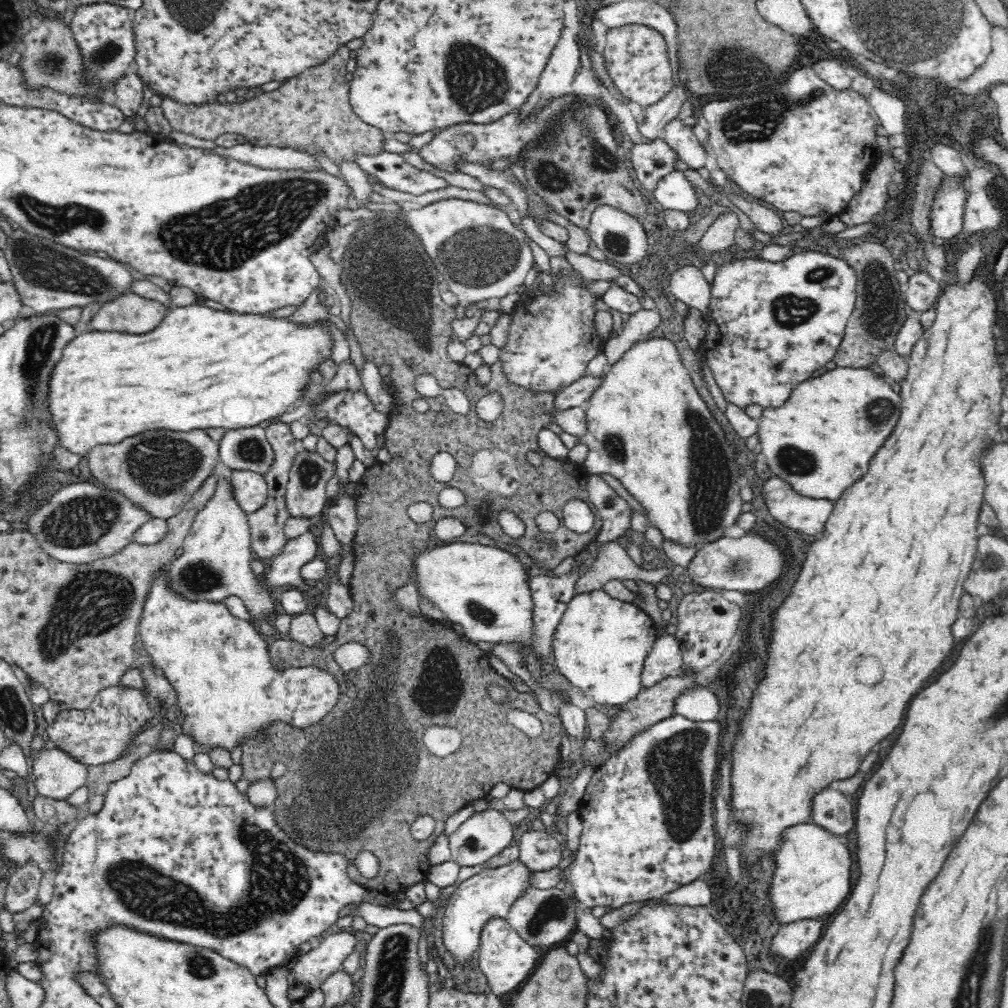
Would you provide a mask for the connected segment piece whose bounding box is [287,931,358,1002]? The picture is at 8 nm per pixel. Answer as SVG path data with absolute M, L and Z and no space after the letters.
M334 932L323 938L316 948L297 958L287 976L290 1000L300 1000L320 988L327 976L343 968L344 960L352 954L356 944L358 938L354 933Z

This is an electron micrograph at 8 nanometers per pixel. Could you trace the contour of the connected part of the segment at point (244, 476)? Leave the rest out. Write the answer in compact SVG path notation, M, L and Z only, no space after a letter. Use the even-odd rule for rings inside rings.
M232 471L236 488L236 499L248 514L262 508L268 497L267 482L263 476L250 471Z

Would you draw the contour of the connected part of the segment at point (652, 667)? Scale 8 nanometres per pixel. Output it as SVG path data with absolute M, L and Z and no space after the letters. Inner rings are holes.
M659 634L644 662L641 688L650 690L681 670L684 659L676 634Z

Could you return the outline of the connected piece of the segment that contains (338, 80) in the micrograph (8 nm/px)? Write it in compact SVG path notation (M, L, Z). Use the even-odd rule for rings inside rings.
M346 46L340 47L336 54L327 58L323 63L307 68L298 76L287 79L284 86L278 90L245 100L241 104L237 102L234 104L216 103L211 107L192 108L181 107L171 100L164 100L161 103L162 114L174 132L180 132L180 134L186 134L192 138L205 138L214 141L224 134L242 134L247 142L254 146L293 147L310 154L314 154L316 150L322 150L333 162L344 157L353 159L352 151L376 154L382 152L379 142L385 135L378 129L368 127L352 112L348 98L349 81L345 77L347 73L345 66L350 60L349 52L350 50Z

